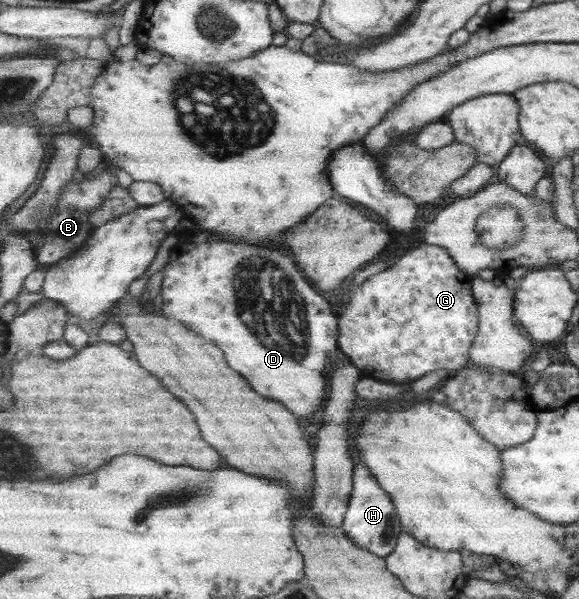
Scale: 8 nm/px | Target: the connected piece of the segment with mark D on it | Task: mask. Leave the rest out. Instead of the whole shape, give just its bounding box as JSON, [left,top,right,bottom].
[162,240,339,418]

